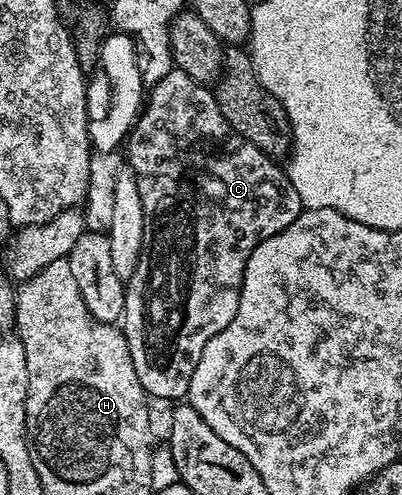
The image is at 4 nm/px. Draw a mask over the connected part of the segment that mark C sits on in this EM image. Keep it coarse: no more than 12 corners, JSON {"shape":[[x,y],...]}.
{"shape":[[181,70],[126,140],[152,267],[135,357],[180,402],[302,205]]}

